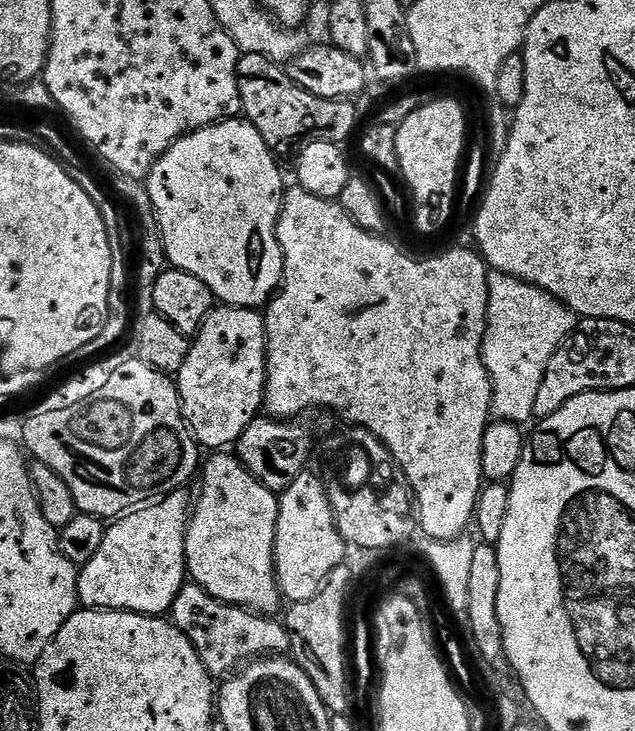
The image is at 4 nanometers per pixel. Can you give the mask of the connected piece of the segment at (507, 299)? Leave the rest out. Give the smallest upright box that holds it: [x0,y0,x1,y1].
[484,270,578,426]

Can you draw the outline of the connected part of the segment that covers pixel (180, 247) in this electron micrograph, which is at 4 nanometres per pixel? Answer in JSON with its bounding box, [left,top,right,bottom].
[146,118,286,310]

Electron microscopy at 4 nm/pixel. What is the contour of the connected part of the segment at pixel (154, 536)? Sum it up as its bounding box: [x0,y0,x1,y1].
[78,490,190,617]

